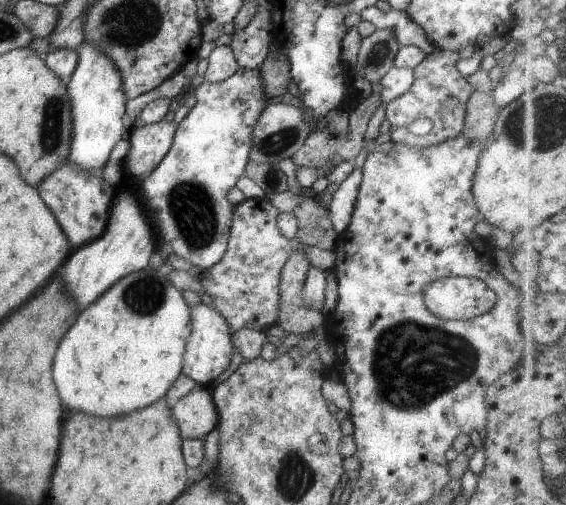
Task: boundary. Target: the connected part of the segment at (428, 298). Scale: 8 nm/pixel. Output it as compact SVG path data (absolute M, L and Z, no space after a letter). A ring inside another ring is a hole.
M445 275L428 283L424 302L431 313L446 320L468 320L489 311L498 299L484 281Z

